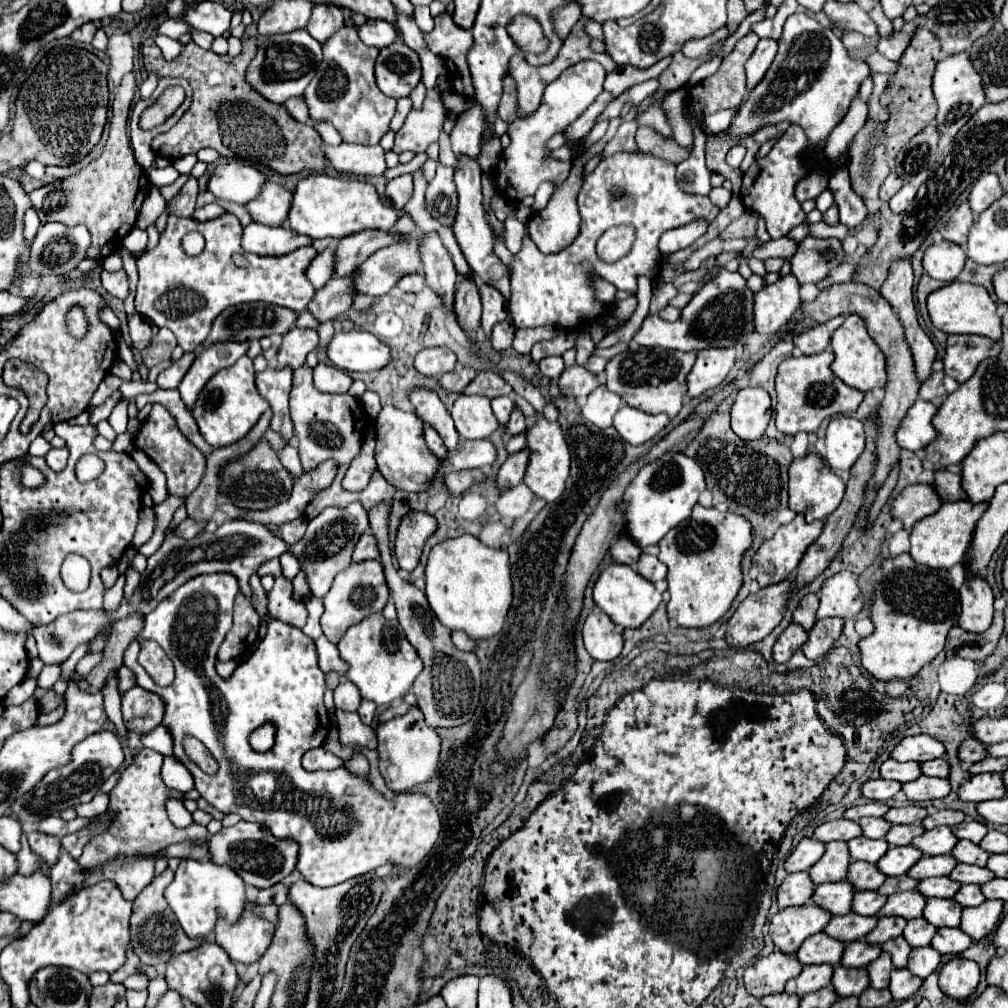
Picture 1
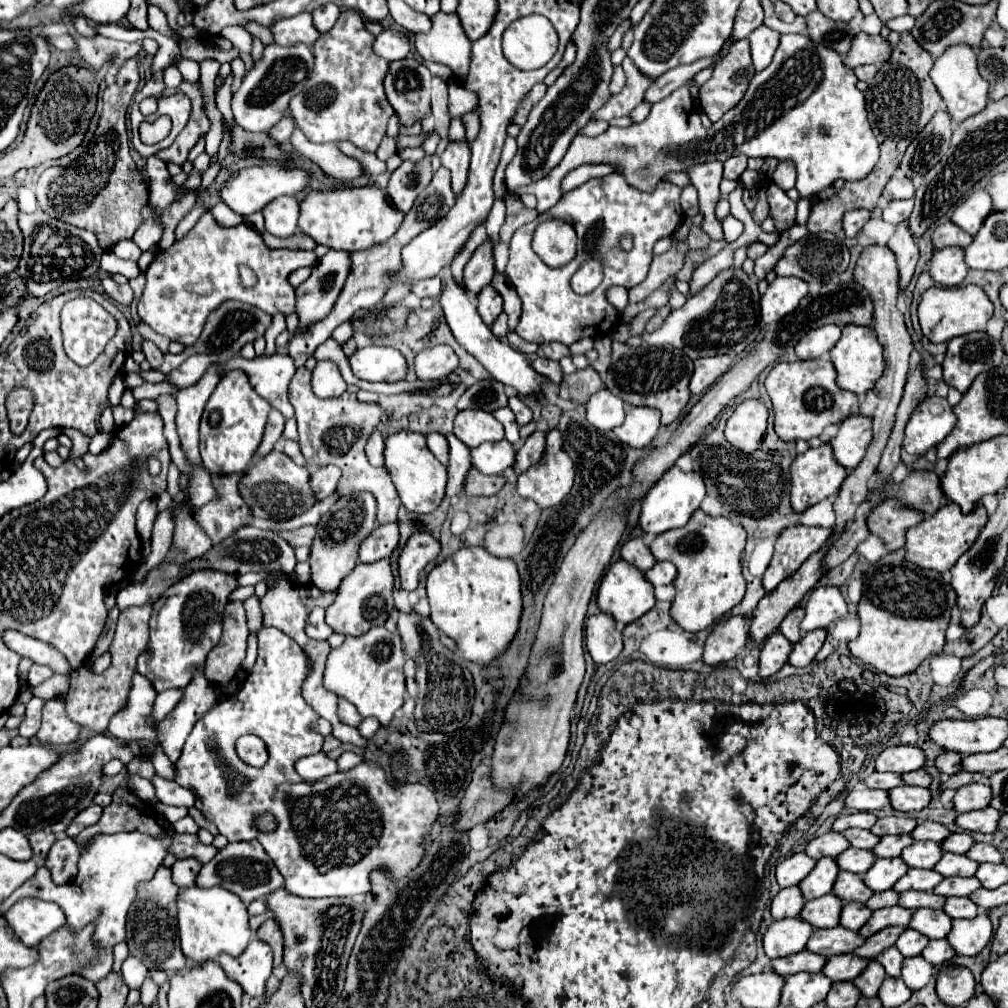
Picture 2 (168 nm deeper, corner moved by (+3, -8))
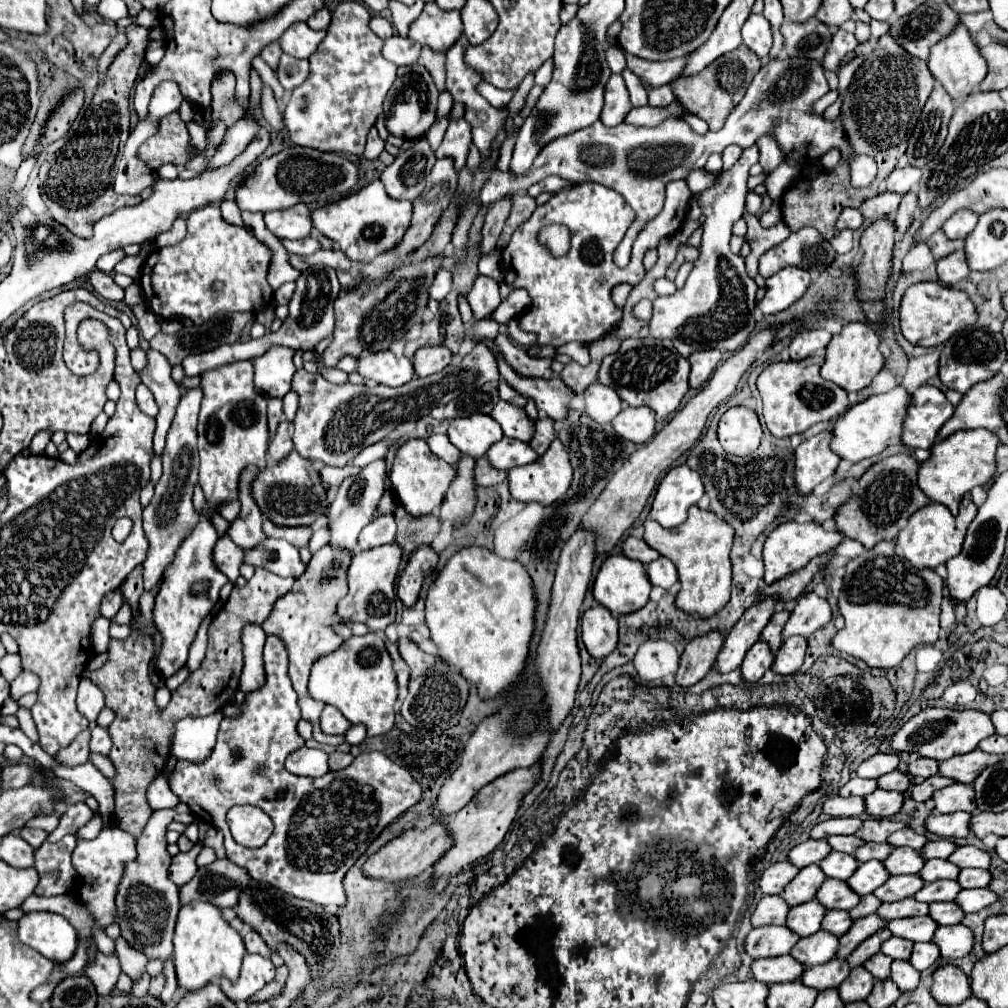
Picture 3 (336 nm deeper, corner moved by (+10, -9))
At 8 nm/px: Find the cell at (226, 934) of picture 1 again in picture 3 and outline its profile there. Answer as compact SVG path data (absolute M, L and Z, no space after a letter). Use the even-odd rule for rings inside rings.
M244 955L242 971L236 983L228 981L226 977L220 979L220 987L226 993L228 999L234 1003L238 1001L248 1001L256 991L260 991L266 983L274 979L274 965L270 959L264 959L260 955Z

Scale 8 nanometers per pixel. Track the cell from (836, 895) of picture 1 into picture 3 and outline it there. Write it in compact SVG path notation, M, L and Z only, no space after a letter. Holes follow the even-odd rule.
M812 899L808 903L802 903L802 905L790 909L788 919L786 919L786 927L790 931L798 933L800 937L812 935L812 933L820 931L820 923L822 923L824 913L826 913L826 909L816 899Z

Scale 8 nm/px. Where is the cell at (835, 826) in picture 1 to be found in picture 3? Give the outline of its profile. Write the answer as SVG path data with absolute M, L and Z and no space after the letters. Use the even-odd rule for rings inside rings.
M808 839L806 843L800 843L796 845L790 853L788 853L788 861L792 865L796 865L798 869L806 867L806 865L812 865L812 863L820 863L828 853L830 853L830 845L826 841L814 841L814 839Z

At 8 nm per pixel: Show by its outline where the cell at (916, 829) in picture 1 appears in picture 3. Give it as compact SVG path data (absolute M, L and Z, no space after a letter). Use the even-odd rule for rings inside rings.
M864 843L862 847L856 849L854 857L864 863L864 861L870 861L870 859L878 859L878 861L884 861L888 855L892 853L892 847L888 843Z

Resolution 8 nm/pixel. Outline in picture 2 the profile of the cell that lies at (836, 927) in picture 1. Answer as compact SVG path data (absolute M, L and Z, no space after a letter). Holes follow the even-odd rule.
M843 926L835 928L819 928L811 934L807 942L807 950L817 952L825 958L831 958L835 954L847 954L859 948L865 942L865 938L859 932L853 932Z

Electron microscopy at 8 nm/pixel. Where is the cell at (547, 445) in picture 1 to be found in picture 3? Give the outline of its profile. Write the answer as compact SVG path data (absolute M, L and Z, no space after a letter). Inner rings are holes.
M554 439L550 449L542 457L538 457L534 463L514 467L508 473L508 481L510 481L510 493L514 499L524 501L524 503L538 501L544 505L552 505L566 493L566 489L570 487L570 481L572 481L572 465L570 465L570 457L566 453L564 445L558 439Z

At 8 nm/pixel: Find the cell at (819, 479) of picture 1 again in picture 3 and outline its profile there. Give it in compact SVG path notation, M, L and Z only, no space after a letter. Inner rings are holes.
M822 431L796 449L796 487L802 495L834 475L840 457L830 449L832 437L832 431Z

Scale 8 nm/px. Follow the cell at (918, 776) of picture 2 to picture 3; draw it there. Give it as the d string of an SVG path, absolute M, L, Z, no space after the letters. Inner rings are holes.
M900 771L888 773L878 777L878 789L886 789L886 791L906 791L910 787L910 779L906 775L902 775Z

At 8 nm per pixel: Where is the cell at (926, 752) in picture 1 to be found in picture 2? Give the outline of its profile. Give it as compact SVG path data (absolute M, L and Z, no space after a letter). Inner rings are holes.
M891 746L885 748L879 758L875 760L875 768L877 772L897 772L897 774L905 774L911 770L919 770L925 766L925 754L921 748L917 746Z

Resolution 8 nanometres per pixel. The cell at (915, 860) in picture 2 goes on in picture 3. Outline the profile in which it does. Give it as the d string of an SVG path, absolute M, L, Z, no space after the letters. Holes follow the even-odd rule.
M896 847L892 855L884 861L890 875L914 875L922 869L924 859L910 847Z

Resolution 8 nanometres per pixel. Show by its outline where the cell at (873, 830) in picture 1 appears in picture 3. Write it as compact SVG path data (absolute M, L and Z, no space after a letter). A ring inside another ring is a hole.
M834 835L834 837L828 837L826 841L832 847L832 851L840 851L848 855L852 855L862 845L862 841L856 835Z

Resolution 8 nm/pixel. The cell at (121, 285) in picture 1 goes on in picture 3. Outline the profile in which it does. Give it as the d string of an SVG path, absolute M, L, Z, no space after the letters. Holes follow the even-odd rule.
M94 271L90 275L90 283L94 287L94 291L104 299L104 301L112 301L112 303L118 303L124 299L124 289L118 287L112 279L112 275L108 273L100 273L100 271Z

